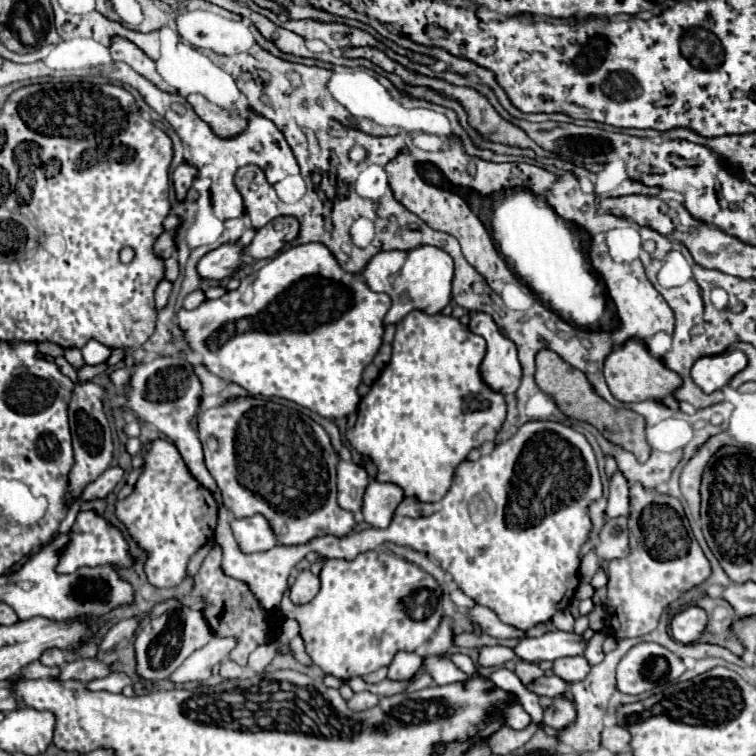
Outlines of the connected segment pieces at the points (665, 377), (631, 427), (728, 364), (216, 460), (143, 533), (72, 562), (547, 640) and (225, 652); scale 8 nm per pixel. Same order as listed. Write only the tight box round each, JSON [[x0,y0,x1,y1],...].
[[604,338,682,402],[536,350,650,460],[692,348,746,392],[198,396,356,546],[116,440,218,588],[56,510,134,574],[514,632,586,662],[170,636,236,682]]

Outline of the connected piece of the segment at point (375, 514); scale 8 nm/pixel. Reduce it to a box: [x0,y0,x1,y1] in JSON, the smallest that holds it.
[362,480,404,528]

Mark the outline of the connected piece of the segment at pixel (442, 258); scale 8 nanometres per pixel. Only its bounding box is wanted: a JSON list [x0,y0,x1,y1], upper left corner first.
[362,246,454,324]

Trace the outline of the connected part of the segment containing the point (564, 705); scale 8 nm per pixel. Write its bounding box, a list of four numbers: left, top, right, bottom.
[544,694,576,728]

